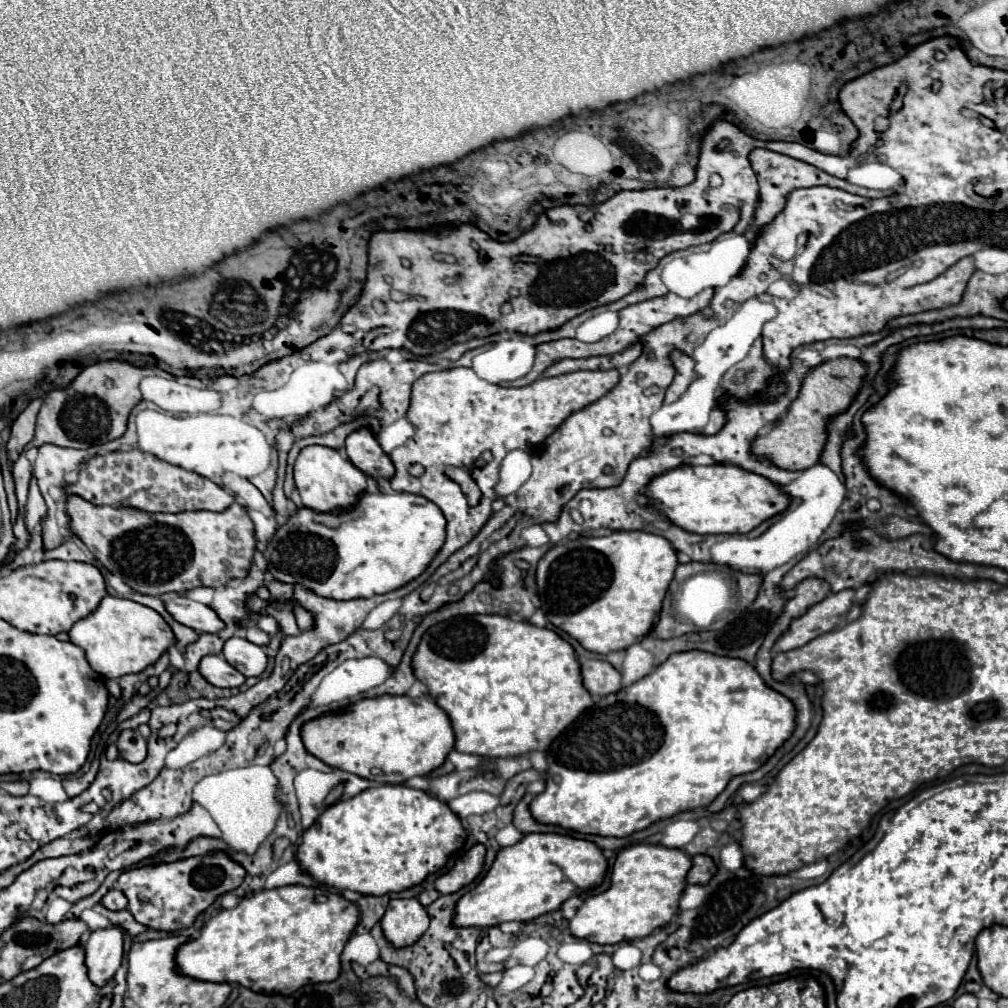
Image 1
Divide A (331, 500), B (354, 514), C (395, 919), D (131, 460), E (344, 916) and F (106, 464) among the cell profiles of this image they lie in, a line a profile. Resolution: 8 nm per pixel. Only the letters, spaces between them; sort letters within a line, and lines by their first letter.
A
B
C
D F
E

